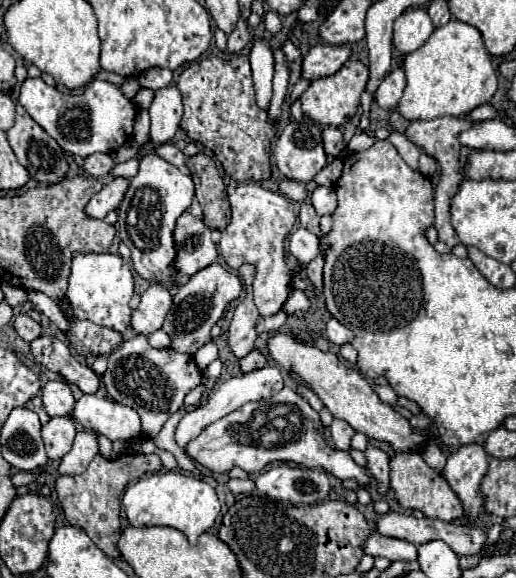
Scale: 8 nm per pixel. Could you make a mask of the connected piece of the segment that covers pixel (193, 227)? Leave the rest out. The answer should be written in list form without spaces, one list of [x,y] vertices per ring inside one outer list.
[[[185,211],[177,219],[173,239],[177,253],[173,267],[177,273],[191,277],[217,261],[217,247],[211,239],[211,229],[205,227],[201,217],[193,217]]]

